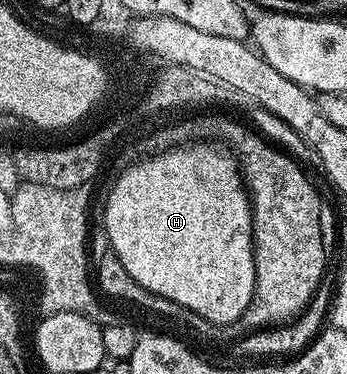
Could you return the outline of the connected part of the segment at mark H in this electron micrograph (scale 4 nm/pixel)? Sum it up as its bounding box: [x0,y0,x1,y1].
[105,140,254,328]

